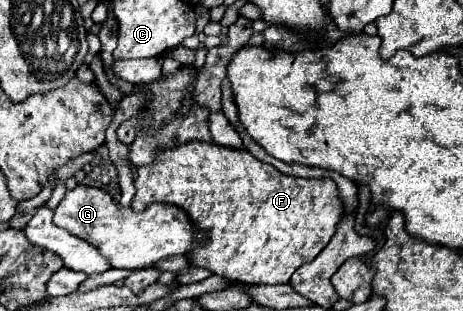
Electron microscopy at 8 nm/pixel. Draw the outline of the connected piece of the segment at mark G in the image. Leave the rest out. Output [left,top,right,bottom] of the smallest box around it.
[53,184,209,270]

